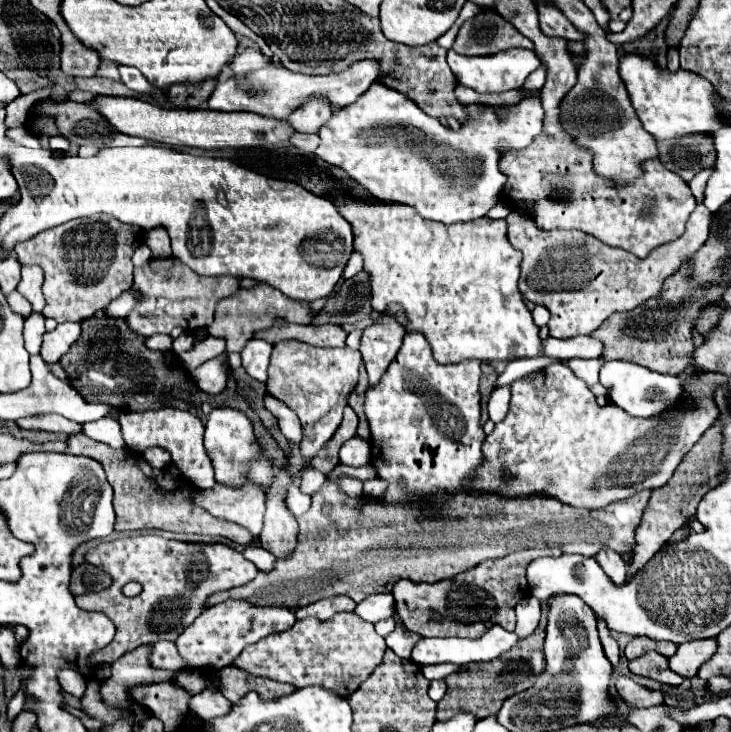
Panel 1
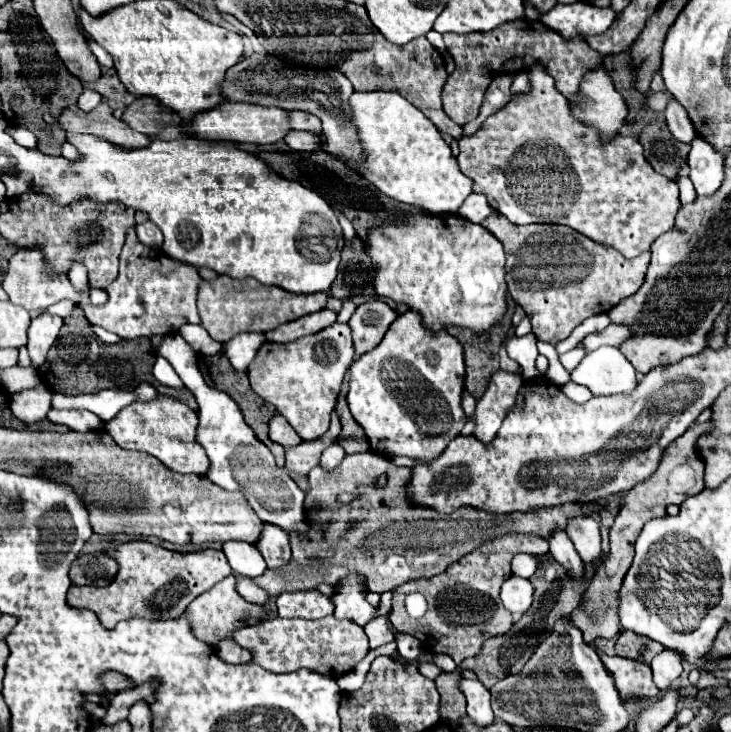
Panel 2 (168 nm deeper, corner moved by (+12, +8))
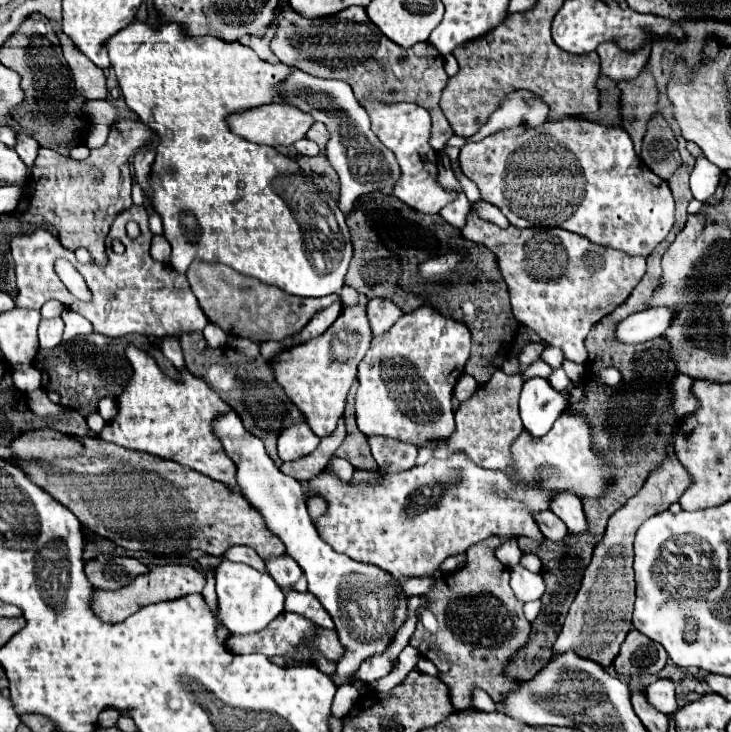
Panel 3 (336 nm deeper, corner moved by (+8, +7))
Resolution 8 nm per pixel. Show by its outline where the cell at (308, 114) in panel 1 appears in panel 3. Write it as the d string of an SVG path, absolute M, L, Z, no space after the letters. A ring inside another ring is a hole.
M316 123L316 125L310 127L310 131L306 133L306 137L312 139L314 143L318 143L318 147L324 151L326 149L326 143L330 139L330 133L328 133L328 129L326 129L324 123Z

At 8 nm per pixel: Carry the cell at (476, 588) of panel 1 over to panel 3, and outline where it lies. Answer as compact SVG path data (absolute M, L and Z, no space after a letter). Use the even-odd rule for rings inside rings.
M488 537L488 541L480 541L476 545L472 545L466 551L466 567L460 569L458 573L452 575L442 575L436 579L436 585L432 587L430 593L426 593L424 597L428 599L428 607L434 613L434 617L440 623L440 629L436 635L430 635L424 627L416 627L410 645L414 649L420 651L422 657L430 659L440 673L440 679L450 687L450 697L452 697L452 705L462 711L472 707L472 691L474 689L482 689L486 691L494 703L500 703L504 699L504 693L508 693L508 689L516 689L516 679L504 677L504 665L508 665L508 661L512 661L512 657L516 657L516 653L528 643L528 633L532 631L530 621L524 617L522 613L522 601L518 601L508 585L510 573L508 567L502 565L496 557L494 557L494 549L506 541L504 537Z

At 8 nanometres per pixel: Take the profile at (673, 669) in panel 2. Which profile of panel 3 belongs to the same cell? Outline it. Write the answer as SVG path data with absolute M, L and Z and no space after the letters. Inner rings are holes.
M656 679L652 685L646 687L646 697L648 703L664 715L672 715L678 709L672 679Z

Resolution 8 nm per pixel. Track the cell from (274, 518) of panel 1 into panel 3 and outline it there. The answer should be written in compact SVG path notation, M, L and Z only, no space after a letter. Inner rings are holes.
M288 555L268 559L266 571L268 571L268 575L280 585L280 589L284 589L284 591L292 589L292 585L302 577L302 569L300 569L300 567L296 565L296 561L292 561L292 557L288 557Z

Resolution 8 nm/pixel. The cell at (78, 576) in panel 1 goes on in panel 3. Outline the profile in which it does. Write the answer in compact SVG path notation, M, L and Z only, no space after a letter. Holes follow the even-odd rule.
M98 555L86 563L86 575L96 589L116 591L128 585L140 573L148 573L146 565L132 557Z

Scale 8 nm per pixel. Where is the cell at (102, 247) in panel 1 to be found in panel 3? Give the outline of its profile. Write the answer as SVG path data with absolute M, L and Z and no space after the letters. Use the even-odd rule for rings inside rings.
M118 119L110 127L106 145L92 149L90 155L82 161L40 147L32 177L22 187L22 199L16 209L18 219L32 225L50 223L56 227L60 243L66 249L76 251L78 247L84 247L90 251L96 263L106 263L104 239L110 231L110 225L120 211L132 205L132 173L128 157L132 151L150 141L150 137L154 137L154 133L140 121Z

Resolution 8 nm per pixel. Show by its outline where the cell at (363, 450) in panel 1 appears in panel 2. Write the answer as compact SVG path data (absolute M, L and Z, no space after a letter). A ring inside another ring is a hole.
M334 442L334 444L330 444L330 446L324 450L320 464L322 464L322 468L336 468L336 466L342 462L344 456L346 456L344 448L340 448L340 444Z

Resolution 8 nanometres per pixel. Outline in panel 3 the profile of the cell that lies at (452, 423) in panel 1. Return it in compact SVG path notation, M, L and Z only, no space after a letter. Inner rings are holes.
M422 305L410 313L404 313L388 333L372 339L370 349L358 365L358 391L356 391L356 419L358 429L364 435L392 437L416 447L426 441L446 439L454 431L452 391L464 373L464 363L470 353L470 333L460 321L452 321L438 313L432 305Z

